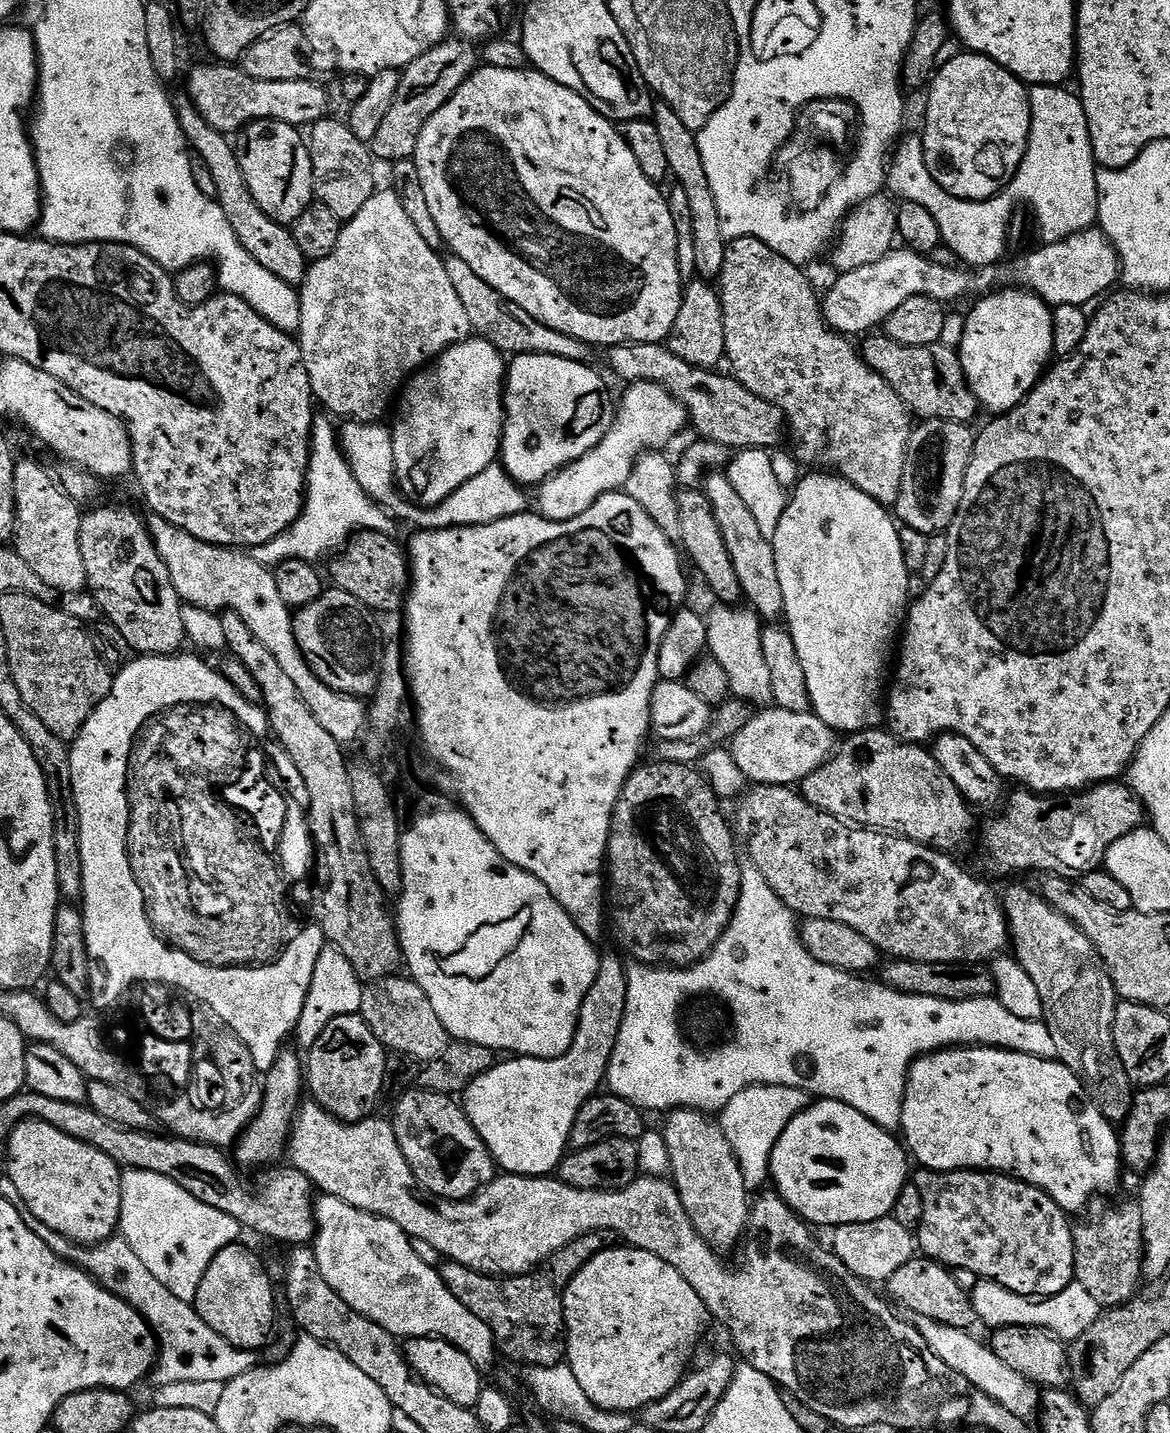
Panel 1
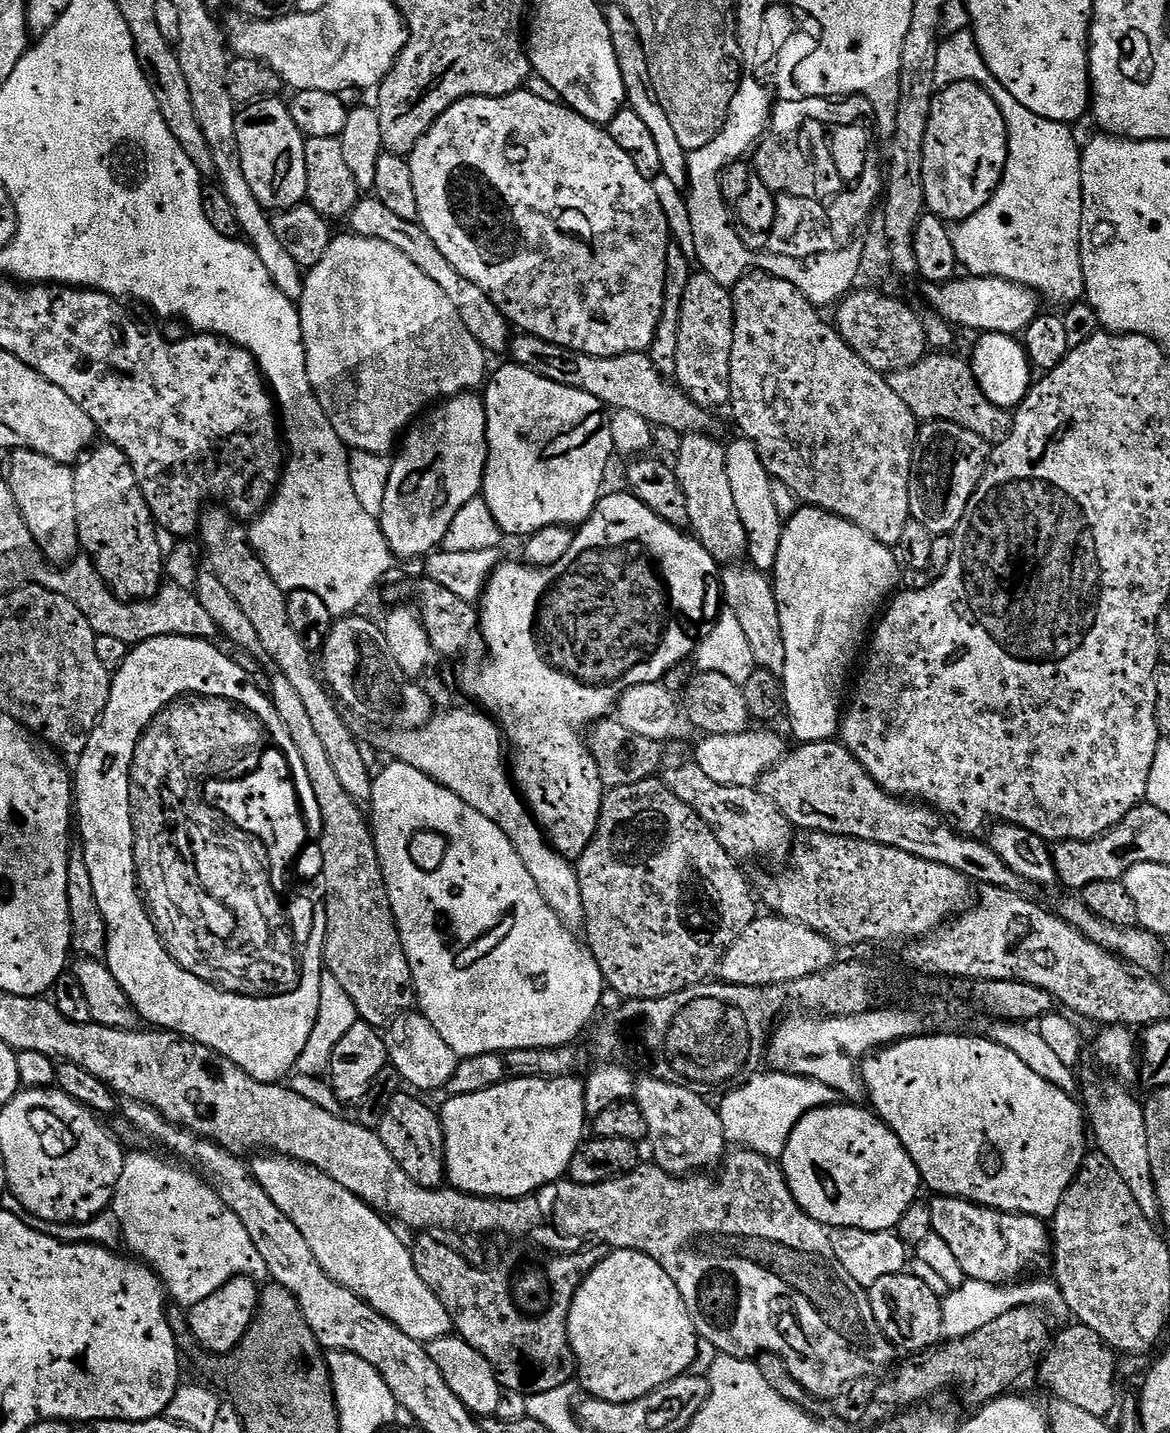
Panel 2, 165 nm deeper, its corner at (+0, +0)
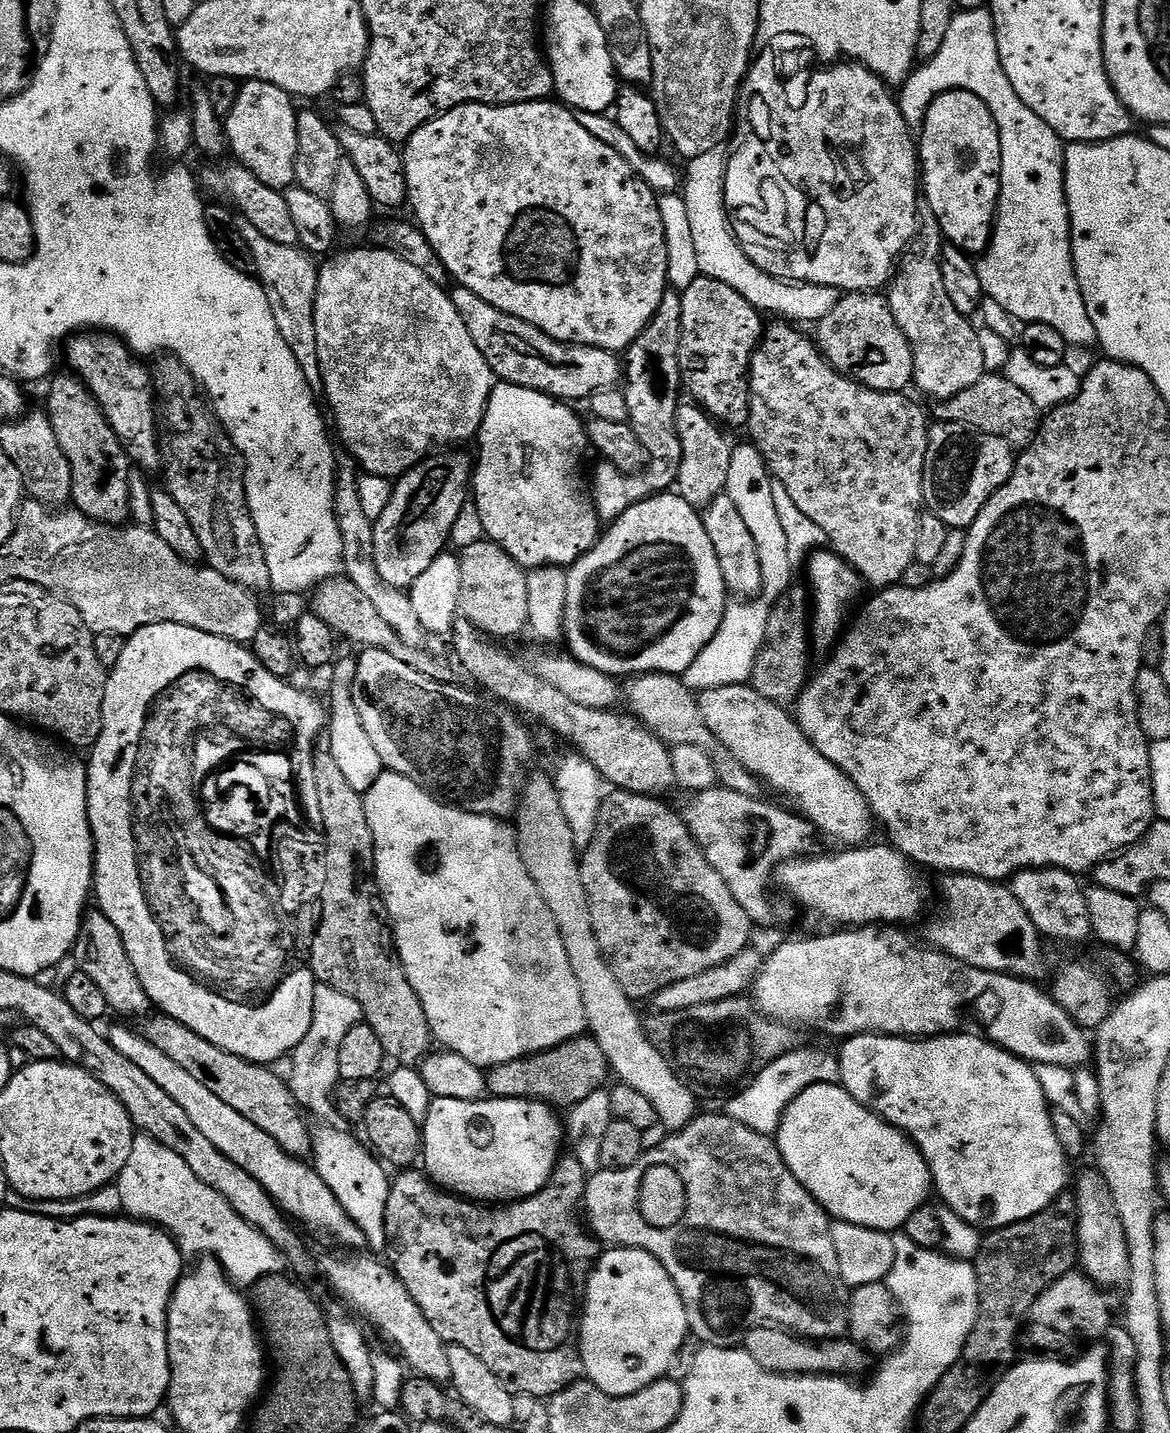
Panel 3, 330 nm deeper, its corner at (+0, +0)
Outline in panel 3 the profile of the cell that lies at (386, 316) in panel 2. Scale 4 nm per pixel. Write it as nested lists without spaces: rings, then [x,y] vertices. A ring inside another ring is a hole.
[[[371,246],[371,247],[372,247],[372,248],[356,248],[356,249],[354,249],[354,250],[353,250],[353,252],[348,252],[348,253],[346,253],[346,254],[345,254],[345,256],[340,256],[340,257],[338,257],[338,258],[337,258],[337,260],[332,260],[332,261],[330,261],[330,262],[329,262],[329,264],[328,264],[328,265],[326,265],[326,266],[325,266],[325,268],[324,268],[324,265],[323,265],[323,267],[321,267],[321,268],[320,268],[320,269],[319,269],[319,272],[318,272],[318,286],[317,286],[317,287],[316,287],[316,297],[315,297],[315,298],[314,298],[314,334],[315,334],[315,335],[316,335],[316,337],[317,337],[317,338],[318,338],[318,362],[319,362],[319,363],[320,363],[320,373],[321,373],[321,374],[322,374],[322,382],[323,382],[323,383],[324,383],[324,386],[323,386],[323,389],[322,389],[322,396],[323,396],[323,395],[324,395],[324,396],[325,396],[325,398],[326,398],[326,399],[328,399],[328,408],[329,408],[329,409],[328,409],[328,408],[327,408],[327,411],[328,411],[328,412],[329,412],[329,413],[330,413],[330,416],[331,416],[331,412],[330,412],[330,411],[332,411],[332,416],[333,416],[333,418],[334,418],[334,419],[336,419],[336,428],[337,428],[337,430],[338,430],[338,431],[340,431],[340,440],[341,440],[341,442],[342,442],[342,443],[344,443],[344,444],[345,444],[345,446],[346,446],[346,447],[348,447],[348,448],[349,448],[349,449],[348,449],[348,448],[345,448],[345,449],[347,449],[347,451],[348,451],[348,452],[349,452],[349,453],[350,453],[350,455],[351,455],[351,457],[352,457],[352,459],[353,459],[353,460],[355,460],[355,461],[356,461],[356,463],[357,463],[357,465],[359,465],[359,467],[360,467],[360,468],[361,468],[361,469],[363,469],[363,471],[364,471],[364,472],[365,472],[365,473],[367,473],[367,475],[369,475],[369,476],[387,476],[387,477],[389,477],[389,478],[399,478],[399,477],[401,477],[401,476],[403,476],[403,475],[404,475],[404,473],[405,473],[405,472],[409,472],[409,471],[410,471],[410,470],[411,470],[411,469],[412,469],[412,467],[413,467],[413,466],[415,466],[415,465],[416,465],[416,464],[421,464],[421,462],[422,462],[422,461],[424,461],[424,460],[427,460],[427,459],[429,459],[429,457],[431,457],[431,456],[432,456],[432,455],[433,455],[433,453],[435,453],[435,452],[436,452],[436,451],[437,451],[437,450],[448,450],[448,449],[451,449],[451,448],[448,448],[448,447],[450,447],[450,446],[451,446],[451,444],[464,444],[464,443],[466,443],[466,442],[467,442],[467,440],[472,440],[472,441],[475,441],[475,440],[476,440],[476,439],[477,439],[477,436],[478,436],[478,433],[479,433],[479,431],[480,431],[480,424],[481,424],[481,423],[482,423],[482,421],[483,421],[483,420],[484,420],[484,411],[485,411],[485,410],[486,410],[486,406],[487,406],[487,405],[488,405],[488,399],[489,399],[489,398],[490,398],[490,394],[491,394],[491,393],[492,393],[492,385],[493,385],[493,383],[494,383],[494,377],[493,377],[493,375],[492,375],[492,367],[490,367],[490,365],[488,365],[488,363],[487,363],[487,362],[486,362],[486,358],[482,358],[482,350],[478,350],[478,346],[474,346],[474,338],[470,338],[470,330],[469,330],[469,329],[468,329],[468,327],[467,327],[467,326],[466,326],[466,322],[462,322],[462,318],[461,318],[461,317],[460,317],[460,315],[459,315],[459,314],[458,314],[458,310],[457,310],[457,309],[456,309],[456,307],[455,307],[455,306],[454,306],[454,302],[453,302],[453,301],[452,301],[452,297],[451,297],[451,295],[449,295],[449,293],[448,293],[448,292],[447,292],[447,291],[445,291],[445,292],[443,292],[443,291],[444,291],[444,290],[445,290],[445,289],[444,289],[444,288],[443,288],[443,287],[441,287],[441,285],[438,285],[438,284],[436,284],[436,283],[434,283],[434,282],[433,282],[433,281],[432,281],[432,280],[431,280],[431,279],[430,279],[430,278],[426,278],[426,274],[422,274],[422,270],[418,270],[418,269],[417,269],[417,268],[415,268],[415,267],[414,267],[414,266],[410,266],[410,262],[402,262],[402,258],[398,258],[398,254],[394,254],[394,253],[393,253],[393,252],[388,252],[388,251],[386,251],[386,249],[385,249],[385,248],[381,248],[381,247],[379,247],[379,246]]]

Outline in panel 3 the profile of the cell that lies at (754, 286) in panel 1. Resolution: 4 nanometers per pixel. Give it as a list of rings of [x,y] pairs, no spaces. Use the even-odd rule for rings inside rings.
[[[772,322],[765,327],[764,335],[760,337],[760,345],[756,347],[756,353],[752,355],[752,365],[748,367],[748,391],[750,393],[748,397],[748,422],[746,425],[746,432],[749,432],[751,443],[756,445],[758,451],[760,451],[760,457],[766,462],[768,471],[772,473],[772,479],[782,482],[782,486],[786,486],[786,490],[790,493],[790,498],[794,498],[794,506],[798,506],[798,510],[802,510],[802,514],[806,514],[806,518],[810,518],[810,522],[814,522],[814,526],[818,526],[826,534],[828,544],[831,551],[836,555],[841,556],[850,567],[860,575],[861,581],[865,585],[873,584],[873,589],[883,590],[885,588],[891,588],[899,585],[909,569],[910,565],[916,562],[916,555],[914,554],[914,541],[918,539],[918,522],[922,515],[922,509],[924,508],[924,459],[926,458],[926,450],[928,449],[928,433],[930,431],[930,420],[924,417],[924,412],[915,404],[912,400],[907,400],[907,395],[899,392],[879,392],[878,390],[870,390],[864,384],[859,384],[856,380],[851,380],[849,376],[842,375],[841,372],[835,372],[832,369],[832,365],[824,359],[824,356],[820,353],[819,347],[811,339],[808,340],[799,332],[799,327],[793,326],[788,322]]]

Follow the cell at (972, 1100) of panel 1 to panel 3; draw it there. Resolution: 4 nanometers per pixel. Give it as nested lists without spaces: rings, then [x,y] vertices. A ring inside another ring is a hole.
[[[869,1034],[867,1036],[853,1036],[845,1039],[844,1044],[838,1051],[840,1061],[840,1084],[855,1098],[859,1104],[866,1106],[876,1115],[884,1119],[888,1124],[893,1124],[900,1129],[926,1158],[928,1168],[932,1171],[932,1182],[935,1191],[940,1192],[944,1199],[943,1203],[952,1211],[957,1212],[963,1220],[981,1222],[992,1216],[993,1225],[1003,1226],[1015,1224],[1017,1220],[1029,1220],[1039,1212],[1049,1207],[1048,1188],[1052,1188],[1058,1179],[1064,1180],[1068,1176],[1070,1161],[1065,1156],[1062,1146],[1058,1142],[1058,1134],[1054,1134],[1052,1125],[1052,1112],[1048,1099],[1042,1094],[1042,1086],[1038,1082],[1033,1065],[1026,1060],[1019,1060],[1016,1056],[1010,1055],[1004,1048],[991,1044],[983,1036],[965,1036],[963,1034],[945,1034],[931,1038],[901,1038],[899,1036],[881,1036]],[[1013,1168],[1016,1171],[1016,1189],[1008,1188],[1008,1171]]]

